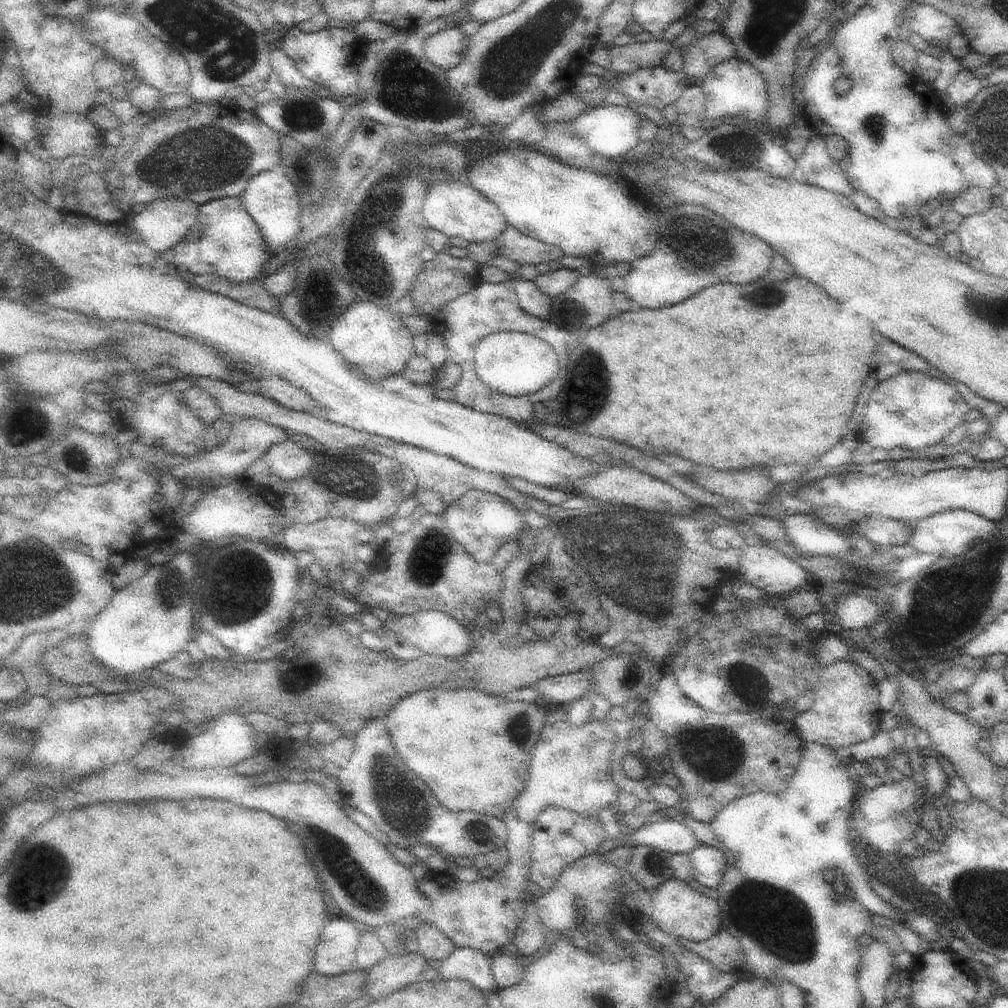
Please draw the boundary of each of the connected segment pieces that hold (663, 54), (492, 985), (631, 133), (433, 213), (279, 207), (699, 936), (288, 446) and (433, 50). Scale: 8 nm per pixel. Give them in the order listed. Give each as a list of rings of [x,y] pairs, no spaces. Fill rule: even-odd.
[[[649,38],[646,43],[627,45],[609,44],[611,68],[619,73],[631,75],[640,69],[654,68],[662,64],[672,49],[672,42]]]
[[[456,947],[456,950],[439,967],[439,978],[444,980],[466,979],[487,998],[492,990],[498,990],[492,972],[492,958],[470,947]]]
[[[610,104],[610,106],[590,108],[590,110],[570,121],[573,122],[577,135],[597,153],[607,157],[617,157],[626,155],[632,148],[638,146],[641,141],[640,130],[642,130],[643,119],[646,119],[645,115],[630,107]]]
[[[438,181],[426,192],[423,217],[428,225],[443,232],[453,242],[497,241],[508,228],[504,213],[485,195],[466,181]]]
[[[282,165],[275,166],[271,171],[266,171],[250,179],[245,188],[242,198],[248,214],[252,216],[254,222],[260,227],[266,244],[274,251],[278,252],[288,242],[299,238],[303,229],[300,223],[301,202],[299,192],[295,184],[286,176]]]
[[[676,877],[663,882],[651,900],[652,914],[649,920],[675,939],[702,942],[712,938],[722,927],[718,901],[699,893]]]
[[[292,438],[274,444],[263,456],[273,474],[280,476],[288,483],[303,477],[313,461],[313,453],[300,446]]]
[[[458,23],[430,36],[425,53],[436,66],[447,71],[462,62],[468,45],[469,38],[460,31]]]

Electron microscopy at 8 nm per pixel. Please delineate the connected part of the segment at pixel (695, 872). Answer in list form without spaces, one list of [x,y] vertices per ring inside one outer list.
[[[697,846],[690,854],[693,880],[708,888],[718,888],[730,863],[718,848]]]

